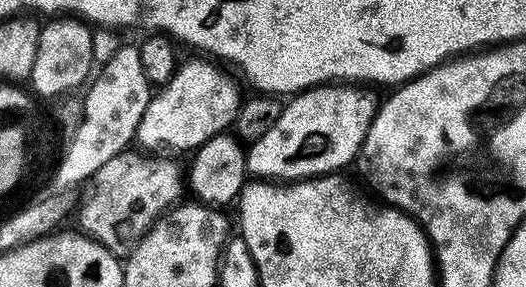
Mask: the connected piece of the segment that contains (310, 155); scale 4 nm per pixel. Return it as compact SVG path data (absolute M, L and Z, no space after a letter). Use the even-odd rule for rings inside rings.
M323 84L293 95L283 105L280 120L260 140L249 143L247 175L284 183L345 171L345 166L349 162L351 165L362 151L362 141L379 108L379 99L374 99L373 93L373 89L358 84Z

